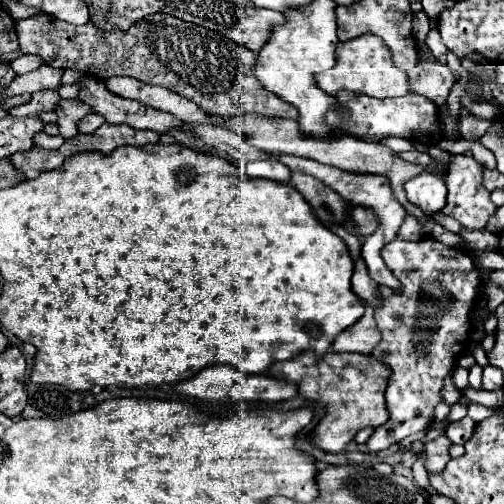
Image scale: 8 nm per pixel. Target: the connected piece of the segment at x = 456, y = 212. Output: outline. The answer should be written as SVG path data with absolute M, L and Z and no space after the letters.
M457 155L457 159L453 159L453 167L449 167L445 175L445 183L449 193L447 205L441 209L441 213L457 219L467 229L485 229L489 217L497 211L497 205L491 201L491 193L483 185L483 165L479 165L473 157Z

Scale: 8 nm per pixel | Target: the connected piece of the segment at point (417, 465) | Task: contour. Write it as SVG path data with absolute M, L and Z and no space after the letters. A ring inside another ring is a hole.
M419 455L419 457L417 457L417 461L413 463L413 477L415 477L415 483L417 483L423 491L433 493L433 491L431 491L431 487L429 487L429 479L427 479L425 463L427 463L427 457L425 457L425 455Z

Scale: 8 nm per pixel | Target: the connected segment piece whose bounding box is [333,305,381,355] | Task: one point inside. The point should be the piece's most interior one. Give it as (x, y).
(363, 337)

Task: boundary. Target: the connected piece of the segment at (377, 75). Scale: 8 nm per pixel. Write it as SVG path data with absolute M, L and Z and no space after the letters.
M361 35L357 39L345 41L337 45L335 51L335 67L317 73L317 85L321 89L325 89L329 95L335 95L339 91L353 91L353 93L363 93L369 97L377 97L377 99L385 99L385 97L399 97L409 93L409 77L403 69L397 69L393 59L391 59L391 51L387 49L387 45L383 43L381 37L377 35Z

